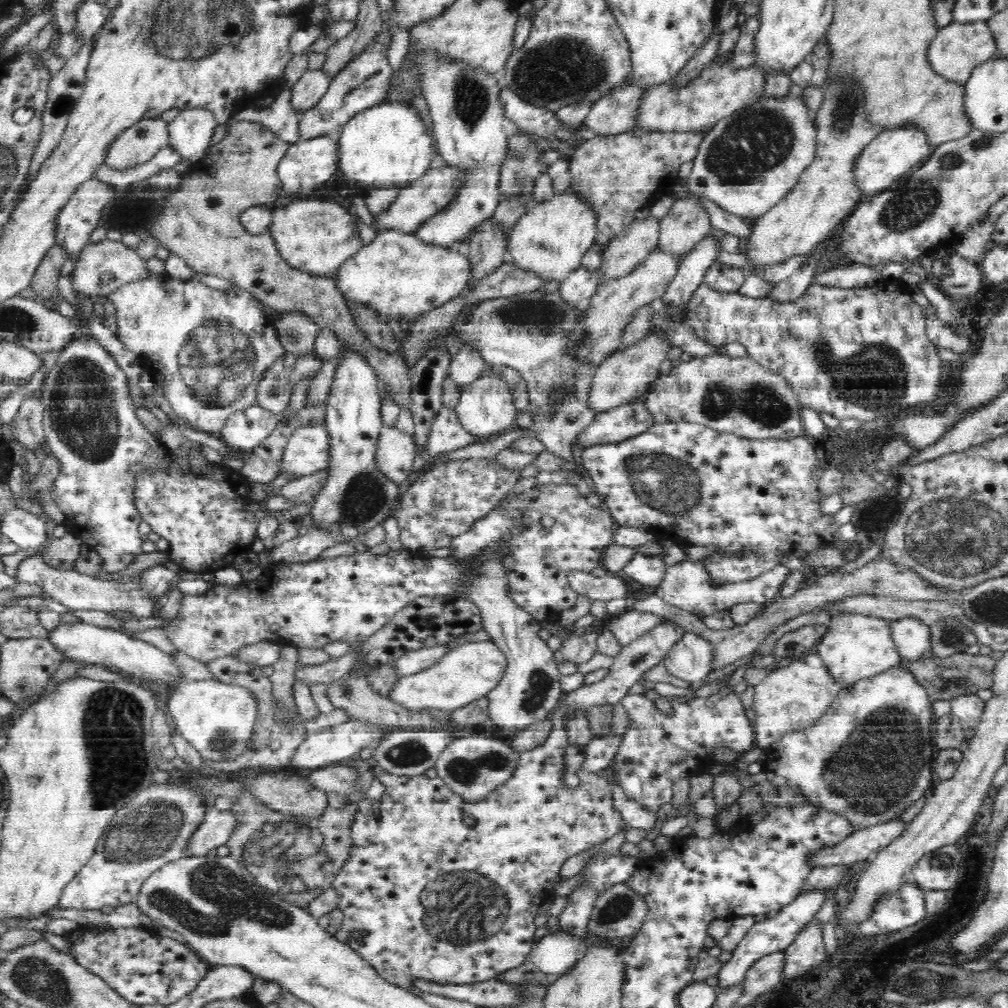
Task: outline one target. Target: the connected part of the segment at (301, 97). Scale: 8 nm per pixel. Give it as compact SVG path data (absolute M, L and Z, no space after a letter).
M308 70L291 89L290 101L294 111L306 112L318 104L329 90L331 78L324 70Z

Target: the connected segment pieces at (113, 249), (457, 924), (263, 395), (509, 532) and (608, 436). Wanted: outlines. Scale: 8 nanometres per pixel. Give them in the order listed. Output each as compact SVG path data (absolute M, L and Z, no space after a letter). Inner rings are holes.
M107 238L96 243L90 242L78 256L78 262L70 279L74 290L85 295L107 296L113 290L120 288L123 284L134 282L134 280L146 280L151 274L146 265L146 259L141 257L136 250L130 249L120 241L110 241Z
M667 620L664 623L657 624L650 632L643 634L640 638L633 640L630 644L623 645L620 654L617 654L617 658L610 664L609 674L600 682L594 684L584 684L582 687L566 693L561 697L559 705L553 709L554 716L550 716L550 732L548 738L544 741L543 745L537 746L532 750L521 753L520 760L518 762L518 768L514 770L514 774L500 786L496 786L496 790L488 792L484 800L480 802L466 802L463 798L460 798L457 794L454 794L448 785L438 777L429 778L425 774L418 776L398 776L394 773L388 773L386 769L382 769L378 766L373 768L373 775L380 780L385 786L385 791L381 796L380 815L375 817L366 813L358 811L353 818L351 826L350 843L351 849L349 850L348 860L345 860L343 867L337 872L335 880L331 884L339 896L337 903L337 910L343 914L343 920L341 927L336 932L335 937L340 942L346 943L352 950L356 951L362 959L370 963L372 967L376 969L381 977L384 977L392 984L400 985L402 988L408 988L412 986L416 980L424 980L428 983L436 983L439 985L463 985L474 984L477 982L484 982L491 978L497 977L498 974L506 972L511 968L516 968L526 962L529 952L532 950L534 941L534 932L536 932L536 925L534 925L534 918L538 916L538 908L544 903L553 901L557 894L554 893L554 884L561 878L560 868L562 864L596 846L596 844L602 844L604 840L616 836L620 830L629 830L626 826L626 822L622 820L620 812L614 810L614 804L612 804L612 788L610 784L600 775L592 774L588 770L582 770L582 767L576 770L576 774L580 778L578 787L574 787L574 792L570 790L570 787L566 788L562 784L562 774L565 772L566 766L564 765L564 754L566 754L566 748L569 745L568 734L566 734L566 720L568 719L568 712L571 711L590 711L595 707L612 707L614 704L620 703L620 700L628 694L629 688L632 688L634 684L638 684L645 673L648 673L652 669L658 667L668 656L668 652L671 652L671 648L675 646L676 642L684 636L684 632L689 630L680 627L680 624ZM588 780L598 780L598 788L580 788L580 784L588 784ZM472 815L476 824L474 826L468 826L464 824L464 818ZM358 930L362 932L360 938L352 938L350 934Z
M315 350L306 356L286 352L285 356L268 368L264 379L258 382L258 405L274 414L281 414L290 402L294 385L302 379L312 380L324 361Z
M563 481L550 484L543 491L528 488L511 499L504 498L468 533L453 538L449 548L454 549L454 554L450 558L466 561L486 548L498 550L501 544L507 544L509 550L503 552L503 558L508 566L509 596L532 618L544 624L549 614L562 613L576 605L577 593L568 583L568 574L572 571L592 573L599 568L606 548L614 544L618 526L607 508L589 504L576 486Z
M632 401L632 408L624 408L623 405L594 416L592 424L588 424L572 442L574 452L580 452L582 448L594 443L622 442L654 426L652 413L644 406L644 402Z

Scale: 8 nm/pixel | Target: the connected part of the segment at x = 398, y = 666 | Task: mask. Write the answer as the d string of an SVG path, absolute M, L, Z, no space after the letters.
M436 645L406 652L404 656L398 658L398 661L393 664L396 675L402 678L426 671L439 663L444 656L448 655L450 650L447 645Z

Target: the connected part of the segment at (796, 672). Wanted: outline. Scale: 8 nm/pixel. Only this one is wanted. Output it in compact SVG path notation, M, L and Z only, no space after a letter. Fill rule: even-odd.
M815 651L804 654L802 659L793 660L785 668L771 667L769 676L753 687L752 707L756 716L752 727L755 731L756 747L765 750L788 735L788 732L810 728L843 689L841 684L837 684L829 676L824 661Z

